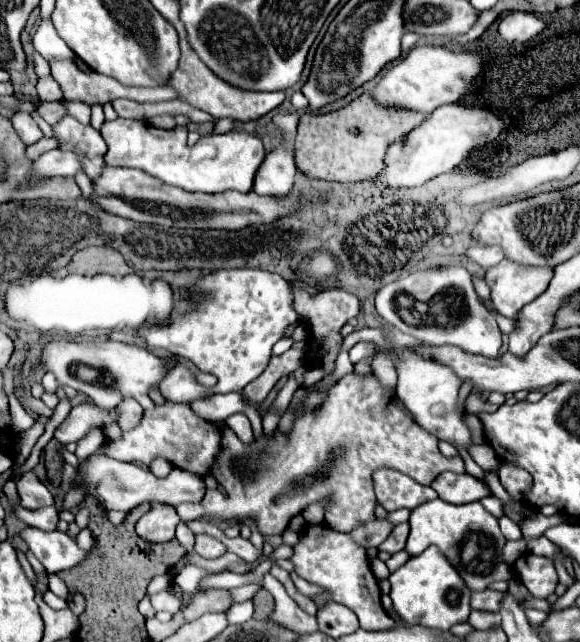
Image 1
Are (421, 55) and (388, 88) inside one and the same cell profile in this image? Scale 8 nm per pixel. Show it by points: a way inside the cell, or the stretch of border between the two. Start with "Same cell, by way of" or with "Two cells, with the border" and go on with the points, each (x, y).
Same cell, by way of (405, 70)

